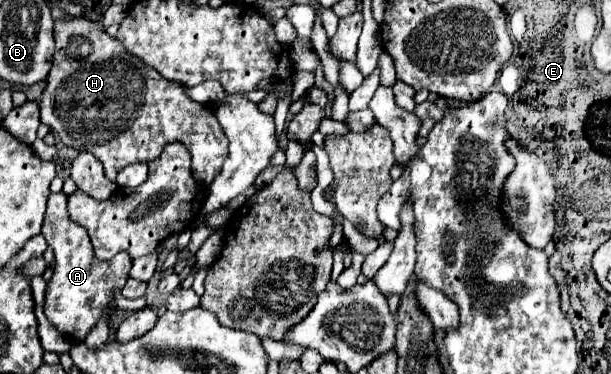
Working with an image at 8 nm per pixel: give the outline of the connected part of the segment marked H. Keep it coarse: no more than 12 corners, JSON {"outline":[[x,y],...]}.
{"outline":[[90,18],[54,20],[40,120],[108,180],[180,140],[228,156],[190,100]]}

